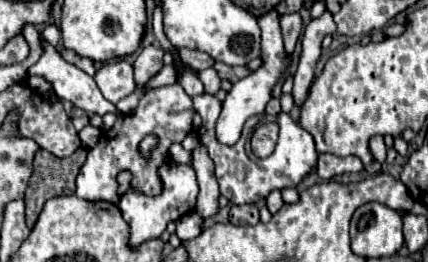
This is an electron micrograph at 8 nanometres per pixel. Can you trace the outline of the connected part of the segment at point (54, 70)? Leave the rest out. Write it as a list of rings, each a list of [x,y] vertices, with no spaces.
[[[42,38],[42,48],[44,48],[44,52],[42,52],[40,60],[38,60],[34,66],[30,66],[28,76],[34,76],[34,74],[42,76],[42,78],[52,86],[52,90],[56,92],[56,96],[58,96],[60,100],[70,100],[74,106],[78,106],[78,108],[82,108],[82,110],[86,110],[86,112],[90,112],[90,114],[100,114],[100,116],[104,116],[106,112],[116,112],[116,106],[102,96],[102,92],[98,90],[94,78],[90,78],[90,76],[88,76],[86,72],[82,72],[78,66],[66,62],[66,60],[62,58],[60,50],[58,50],[56,46],[50,46],[44,38]]]

